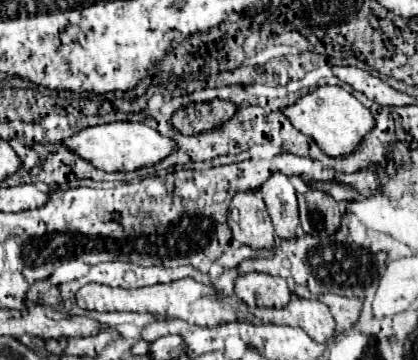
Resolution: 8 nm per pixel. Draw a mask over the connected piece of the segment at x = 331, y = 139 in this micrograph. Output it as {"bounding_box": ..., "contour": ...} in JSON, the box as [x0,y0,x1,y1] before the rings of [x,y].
{"bounding_box":[283,86,375,158],"contour":[[[321,86],[283,112],[299,132],[309,136],[331,158],[343,158],[355,152],[361,140],[375,128],[373,114],[341,86]]]}

